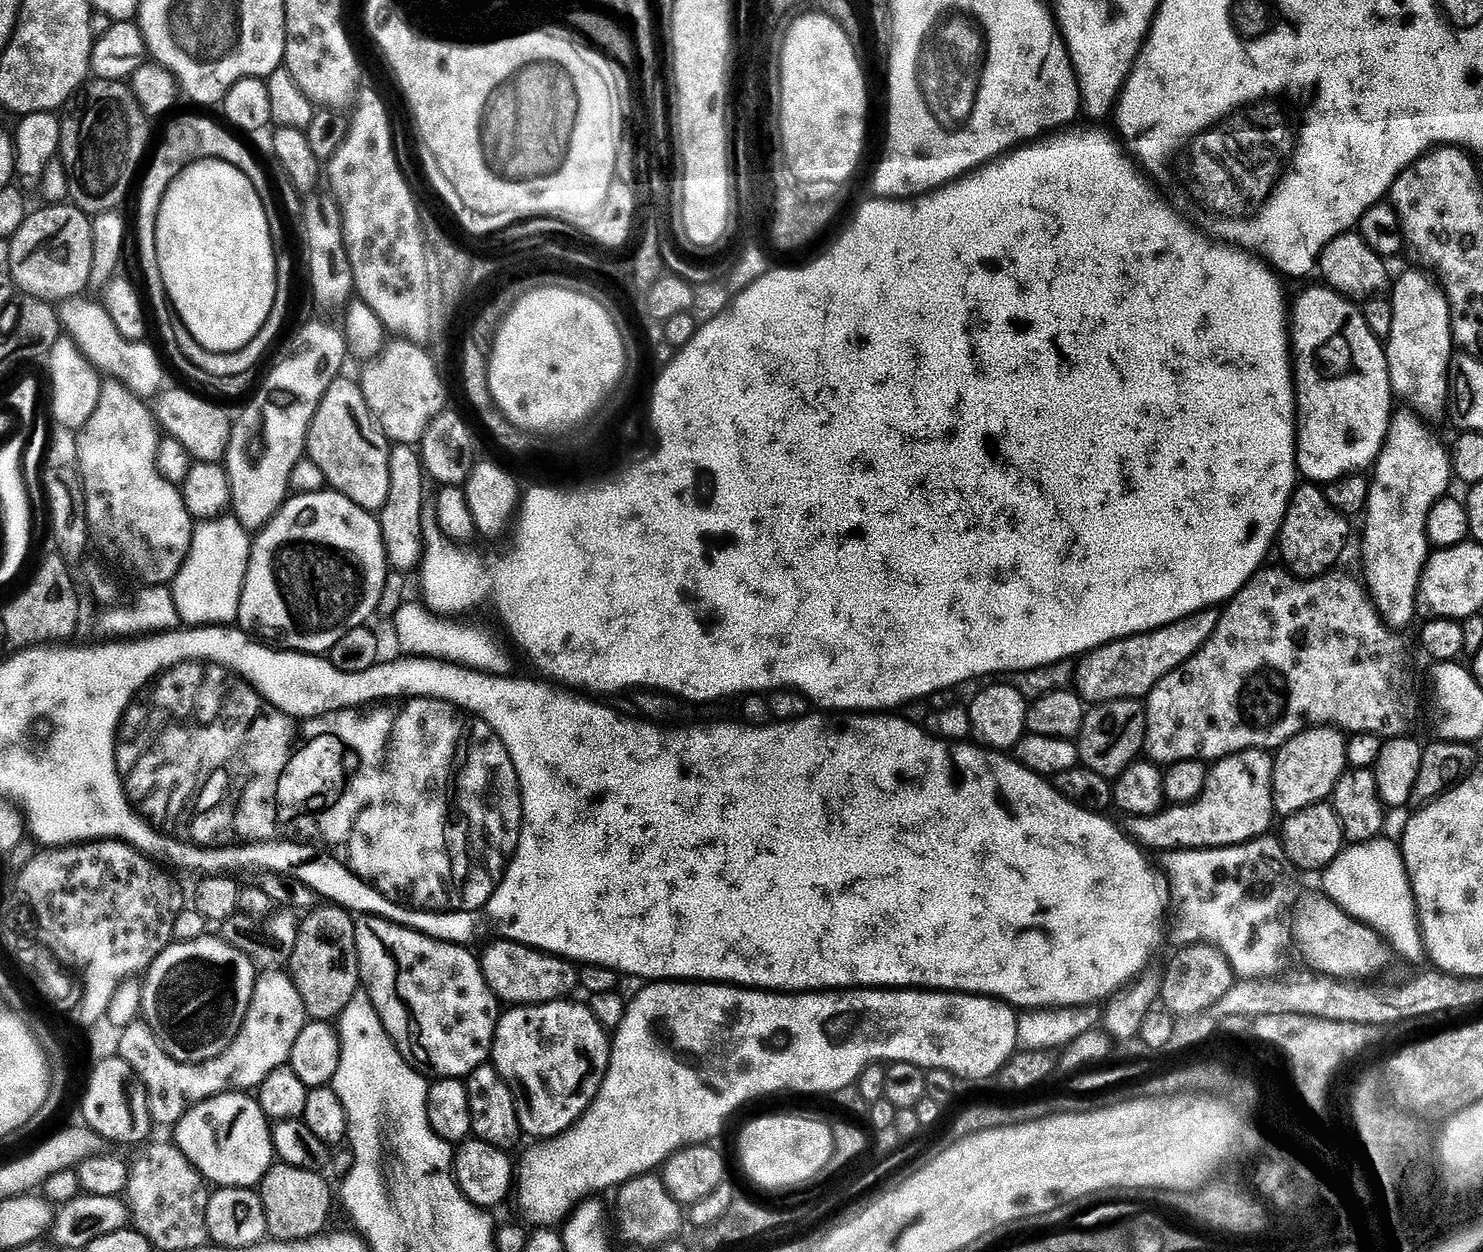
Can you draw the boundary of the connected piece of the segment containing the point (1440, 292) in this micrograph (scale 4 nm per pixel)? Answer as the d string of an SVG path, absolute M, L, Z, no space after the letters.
M1410 270L1397 282L1395 279L1389 300L1393 329L1384 345L1393 393L1406 396L1421 413L1443 413L1448 401L1448 371L1454 355L1452 314L1447 295L1437 279L1420 270Z

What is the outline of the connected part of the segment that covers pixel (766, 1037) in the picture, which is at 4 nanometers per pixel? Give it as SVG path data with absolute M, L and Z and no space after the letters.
M652 982L628 1000L628 1009L622 1018L622 1026L614 1030L611 1037L612 1057L608 1060L608 1072L600 1087L600 1092L592 1100L589 1108L580 1119L561 1136L537 1143L518 1164L518 1196L520 1204L528 1211L536 1226L556 1226L573 1211L581 1201L586 1201L594 1192L604 1192L607 1188L619 1189L627 1180L635 1176L652 1174L663 1165L674 1152L692 1145L692 1120L696 1122L696 1144L712 1142L724 1128L724 1119L736 1112L747 1100L756 1100L759 1096L768 1096L771 1092L828 1092L835 1094L843 1088L853 1087L856 1079L871 1064L879 1060L888 1060L892 1064L916 1064L925 1070L940 1068L950 1071L956 1077L965 1080L991 1081L1002 1066L1015 1056L1020 1039L1018 1038L1017 1009L991 996L978 996L962 992L942 992L939 990L881 990L878 988L853 988L851 990L821 990L785 994L767 990L753 990L719 982Z

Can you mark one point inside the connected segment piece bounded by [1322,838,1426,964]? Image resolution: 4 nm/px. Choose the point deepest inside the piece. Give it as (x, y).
(1369, 881)

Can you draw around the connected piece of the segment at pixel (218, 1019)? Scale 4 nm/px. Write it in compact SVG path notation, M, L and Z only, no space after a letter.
M205 934L196 940L173 942L168 945L168 949L165 952L158 954L158 958L149 966L146 975L143 977L143 1023L150 1026L150 1030L155 1034L161 1048L180 1048L180 1052L208 1052L208 1060L218 1058L218 1054L225 1052L230 1046L230 1042L234 1042L234 1038L238 1038L238 1030L242 1030L242 1026L246 1022L246 1010L250 1010L250 1002L254 998L254 986L256 985L257 975L258 971L251 964L247 954L228 944L219 935Z

